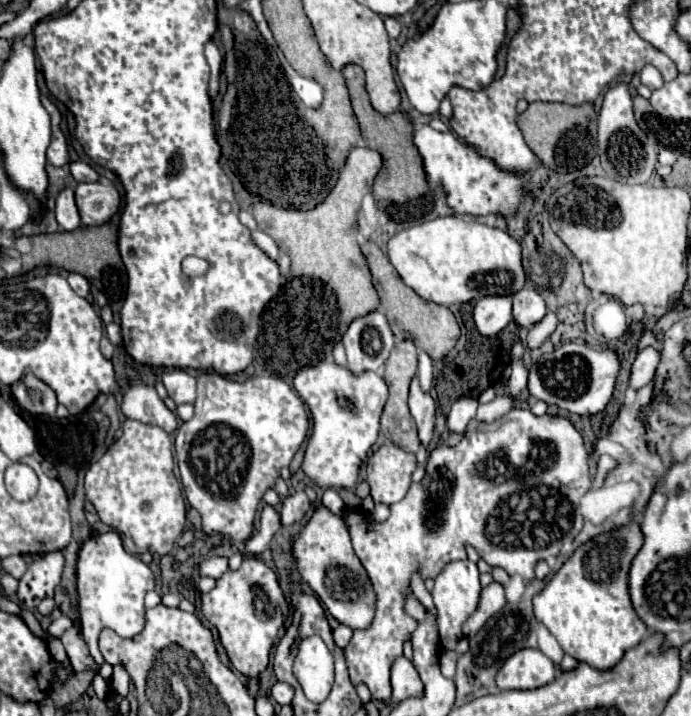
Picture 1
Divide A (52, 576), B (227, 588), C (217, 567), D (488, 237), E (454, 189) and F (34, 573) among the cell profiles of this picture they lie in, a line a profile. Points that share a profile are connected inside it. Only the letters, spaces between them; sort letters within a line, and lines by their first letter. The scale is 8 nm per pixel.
A F
B
C
D
E

